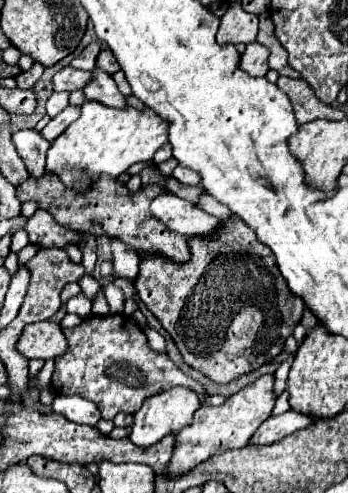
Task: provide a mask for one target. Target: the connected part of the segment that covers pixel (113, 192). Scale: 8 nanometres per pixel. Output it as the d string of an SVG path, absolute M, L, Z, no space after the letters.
M46 174L42 178L30 176L20 188L16 188L20 202L26 202L26 200L38 202L38 206L48 210L54 216L54 220L58 220L60 224L64 224L76 232L92 234L92 236L106 234L108 238L122 240L124 244L128 244L130 250L134 250L140 256L144 256L144 254L164 256L166 260L184 264L184 260L188 260L188 256L190 256L188 238L164 228L164 224L160 224L160 220L156 220L156 216L152 216L152 212L150 212L152 198L160 196L162 192L166 192L162 186L152 184L152 186L140 188L132 196L124 182L114 180L110 176L102 176L90 192L78 194L74 190L68 190L64 184L60 184L60 180L54 174Z

